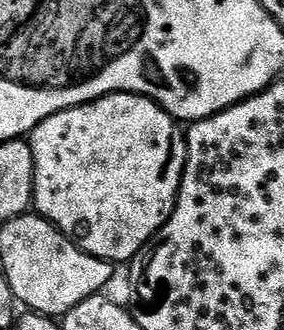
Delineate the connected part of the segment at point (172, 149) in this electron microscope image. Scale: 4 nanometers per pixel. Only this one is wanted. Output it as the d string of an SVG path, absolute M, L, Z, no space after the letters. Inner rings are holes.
M110 93L107 97L99 97L96 101L89 102L88 105L62 109L57 115L45 119L29 134L29 144L35 168L34 212L50 221L56 229L60 229L78 249L93 254L97 259L112 263L120 263L119 261L130 263L141 251L141 247L151 242L151 238L159 232L162 225L171 218L171 212L175 210L175 199L179 196L179 184L187 162L187 139L175 118L168 115L161 105L147 97L139 97L135 93Z

